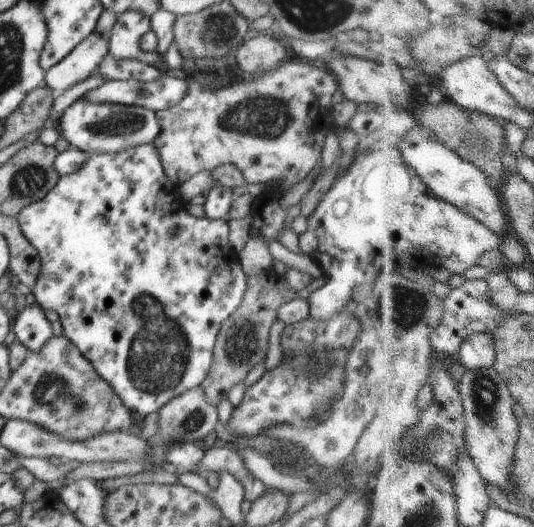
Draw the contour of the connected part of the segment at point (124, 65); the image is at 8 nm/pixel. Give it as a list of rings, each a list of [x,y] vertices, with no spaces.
[[[111,54],[101,61],[101,65],[96,69],[95,73],[99,73],[105,81],[111,80],[137,80],[137,81],[155,81],[160,76],[162,70],[145,65],[141,61],[133,61],[133,59],[115,59]]]

